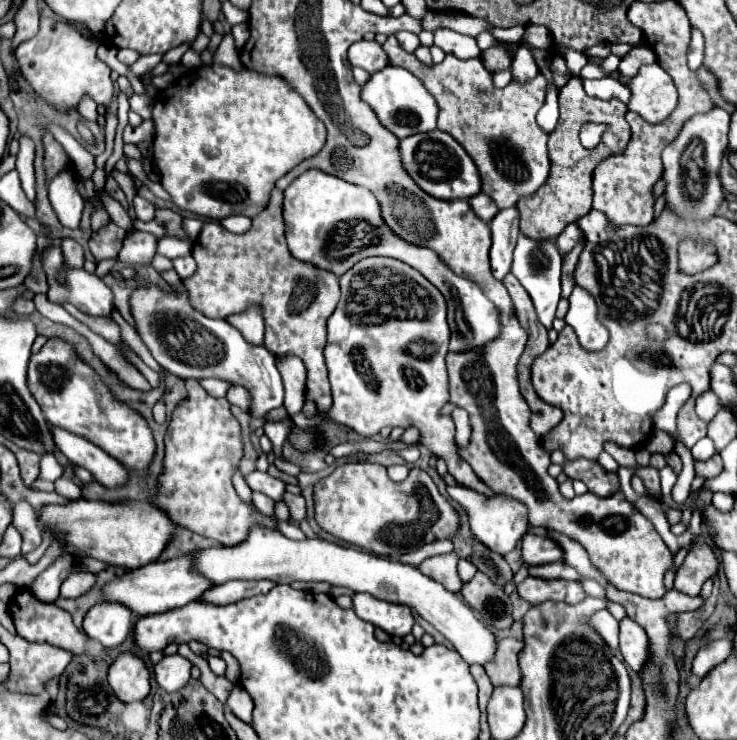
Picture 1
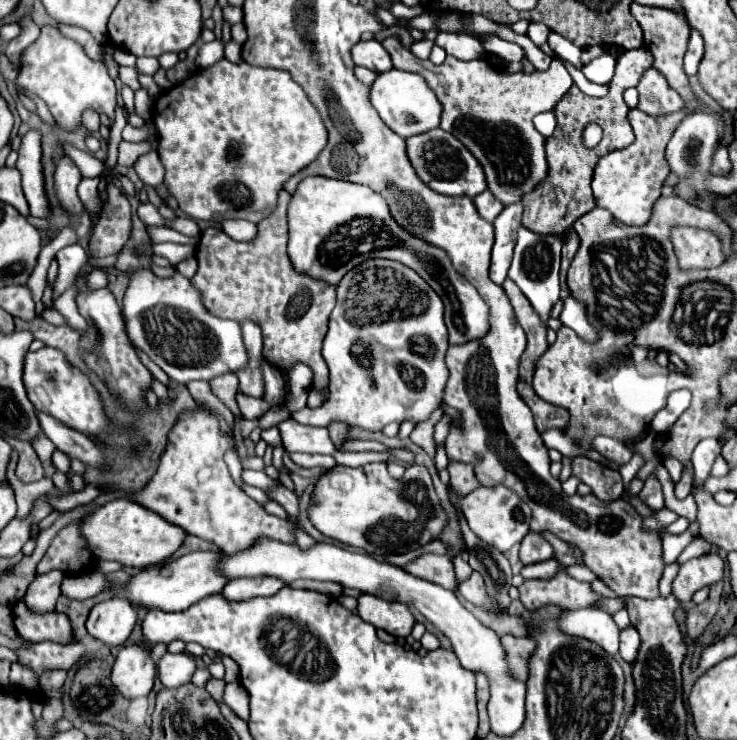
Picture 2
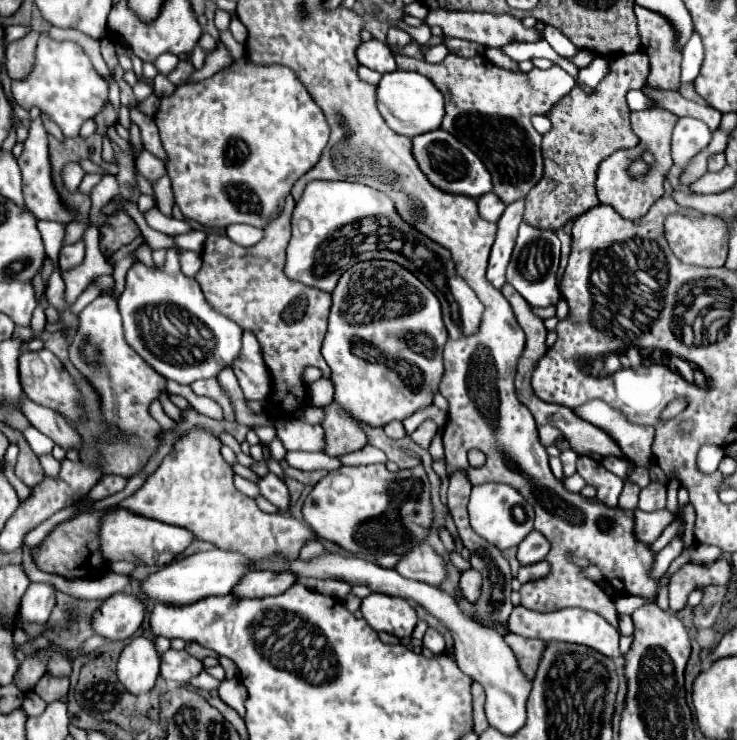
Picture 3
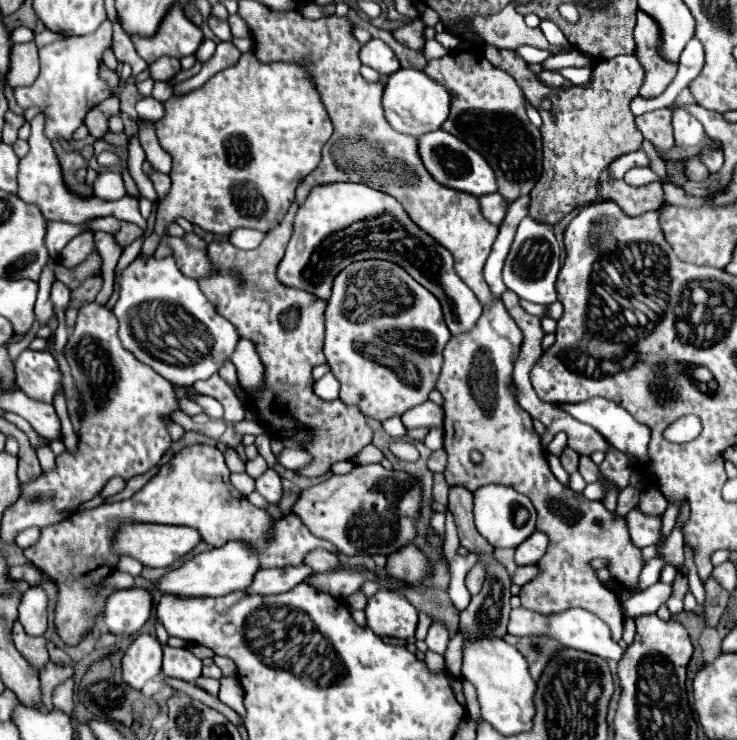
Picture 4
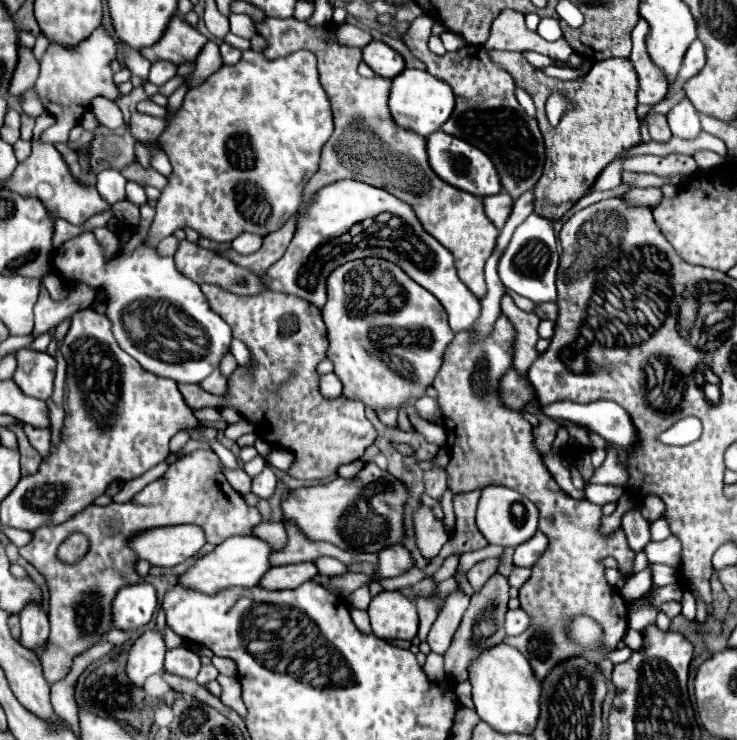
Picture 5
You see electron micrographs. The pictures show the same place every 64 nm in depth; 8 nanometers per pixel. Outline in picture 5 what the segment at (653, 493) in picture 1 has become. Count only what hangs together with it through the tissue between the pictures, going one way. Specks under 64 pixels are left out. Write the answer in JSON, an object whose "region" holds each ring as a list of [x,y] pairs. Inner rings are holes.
{"region":[[[648,496],[648,498],[644,498],[644,502],[640,504],[640,512],[642,512],[642,516],[646,518],[646,520],[658,520],[660,516],[662,516],[662,512],[664,512],[664,502],[660,500],[660,498],[656,498],[656,496]]]}

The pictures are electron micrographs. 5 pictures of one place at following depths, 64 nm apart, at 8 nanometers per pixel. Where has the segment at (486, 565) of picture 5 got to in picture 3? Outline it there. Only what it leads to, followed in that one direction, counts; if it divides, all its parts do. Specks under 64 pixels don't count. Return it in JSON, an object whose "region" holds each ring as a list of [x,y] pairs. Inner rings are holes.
{"region":[[[474,568],[464,572],[460,578],[460,588],[462,588],[468,602],[476,602],[480,596],[480,588],[482,588],[482,574],[476,572]]]}

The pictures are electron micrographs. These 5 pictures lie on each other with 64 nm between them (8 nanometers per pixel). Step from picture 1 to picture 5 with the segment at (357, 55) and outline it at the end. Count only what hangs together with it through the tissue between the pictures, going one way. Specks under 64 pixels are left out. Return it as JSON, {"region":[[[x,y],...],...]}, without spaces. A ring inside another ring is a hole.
{"region":[[[372,40],[366,48],[362,48],[362,58],[382,78],[394,78],[404,70],[404,58],[384,42]]]}

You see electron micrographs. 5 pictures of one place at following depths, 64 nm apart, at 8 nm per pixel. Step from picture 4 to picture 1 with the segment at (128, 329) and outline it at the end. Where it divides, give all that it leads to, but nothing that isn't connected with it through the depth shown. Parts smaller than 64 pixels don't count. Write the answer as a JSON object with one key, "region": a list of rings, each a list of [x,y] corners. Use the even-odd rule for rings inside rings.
{"region":[[[165,237],[158,241],[157,253],[174,260],[180,256],[188,256],[192,252],[192,244],[194,244],[192,240]],[[184,282],[172,286],[170,292],[156,284],[138,286],[130,294],[130,314],[138,336],[166,372],[180,380],[222,378],[244,386],[252,396],[250,416],[254,418],[264,418],[272,408],[283,406],[284,386],[276,368],[276,358],[264,346],[248,344],[226,320],[206,318],[202,312],[192,308]]]}

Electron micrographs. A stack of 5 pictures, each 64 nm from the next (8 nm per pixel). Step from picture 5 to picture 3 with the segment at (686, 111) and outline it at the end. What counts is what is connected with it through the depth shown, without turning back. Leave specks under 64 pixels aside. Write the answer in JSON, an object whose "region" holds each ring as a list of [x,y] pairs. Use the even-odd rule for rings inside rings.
{"region":[[[684,116],[678,118],[674,126],[674,136],[672,136],[672,160],[686,168],[692,156],[696,156],[712,138],[712,132],[708,126],[696,118]]]}

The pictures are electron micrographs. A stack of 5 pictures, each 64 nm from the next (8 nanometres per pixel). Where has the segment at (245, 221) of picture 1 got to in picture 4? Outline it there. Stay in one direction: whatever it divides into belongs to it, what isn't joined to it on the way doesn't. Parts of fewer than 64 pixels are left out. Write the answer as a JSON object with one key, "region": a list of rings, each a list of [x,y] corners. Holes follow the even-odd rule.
{"region":[[[238,228],[230,234],[230,244],[234,244],[240,250],[254,250],[260,246],[264,234],[258,230],[248,230],[248,228]]]}

